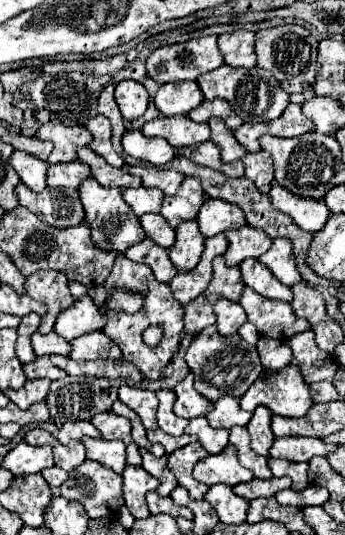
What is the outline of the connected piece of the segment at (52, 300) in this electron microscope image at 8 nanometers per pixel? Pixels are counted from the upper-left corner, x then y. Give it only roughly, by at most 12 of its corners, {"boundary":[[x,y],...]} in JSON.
{"boundary":[[39,270],[25,292],[47,306],[39,332],[49,334],[61,310],[73,304],[67,276]]}

